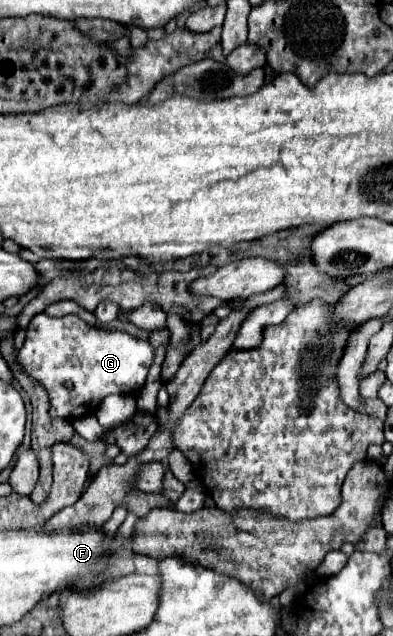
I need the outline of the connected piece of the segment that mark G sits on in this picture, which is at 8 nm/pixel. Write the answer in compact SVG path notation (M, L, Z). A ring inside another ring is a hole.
M37 314L27 326L27 338L19 350L19 358L27 358L27 372L47 388L51 416L75 418L83 412L85 416L93 416L101 400L109 394L137 394L155 362L155 346L123 330L89 326L77 314L61 318ZM65 382L73 382L71 392L65 390Z

